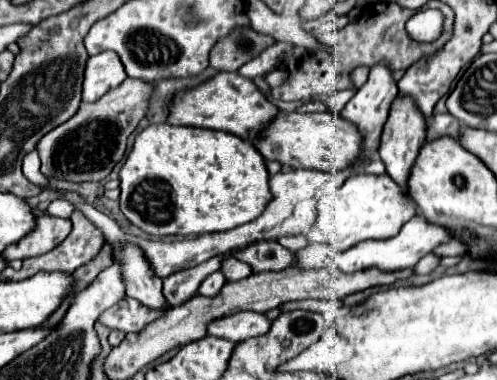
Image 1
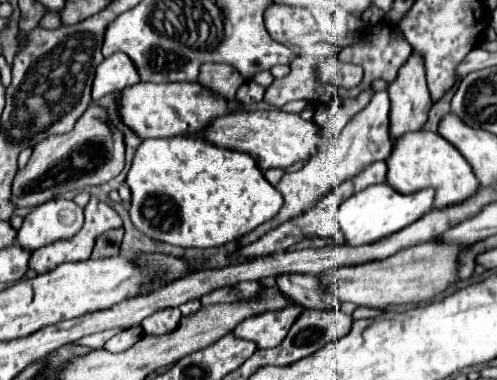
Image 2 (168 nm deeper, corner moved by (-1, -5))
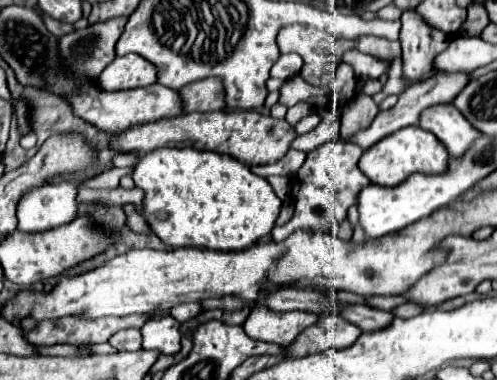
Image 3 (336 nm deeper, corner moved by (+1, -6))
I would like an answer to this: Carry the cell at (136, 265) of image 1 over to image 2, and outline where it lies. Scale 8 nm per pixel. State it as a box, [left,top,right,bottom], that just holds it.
[143,309,181,335]

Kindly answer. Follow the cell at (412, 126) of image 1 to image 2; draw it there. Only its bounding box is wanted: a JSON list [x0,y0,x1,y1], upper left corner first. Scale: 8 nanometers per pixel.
[387,55,433,141]

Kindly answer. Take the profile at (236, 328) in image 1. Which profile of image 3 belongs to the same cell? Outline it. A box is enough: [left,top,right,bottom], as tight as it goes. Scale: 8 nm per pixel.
[243,306,317,346]

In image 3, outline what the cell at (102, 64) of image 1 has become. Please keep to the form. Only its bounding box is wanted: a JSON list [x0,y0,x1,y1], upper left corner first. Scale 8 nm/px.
[99,54,157,90]

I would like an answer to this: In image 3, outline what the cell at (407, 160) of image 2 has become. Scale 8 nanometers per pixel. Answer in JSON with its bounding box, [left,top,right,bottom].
[359,126,449,186]

